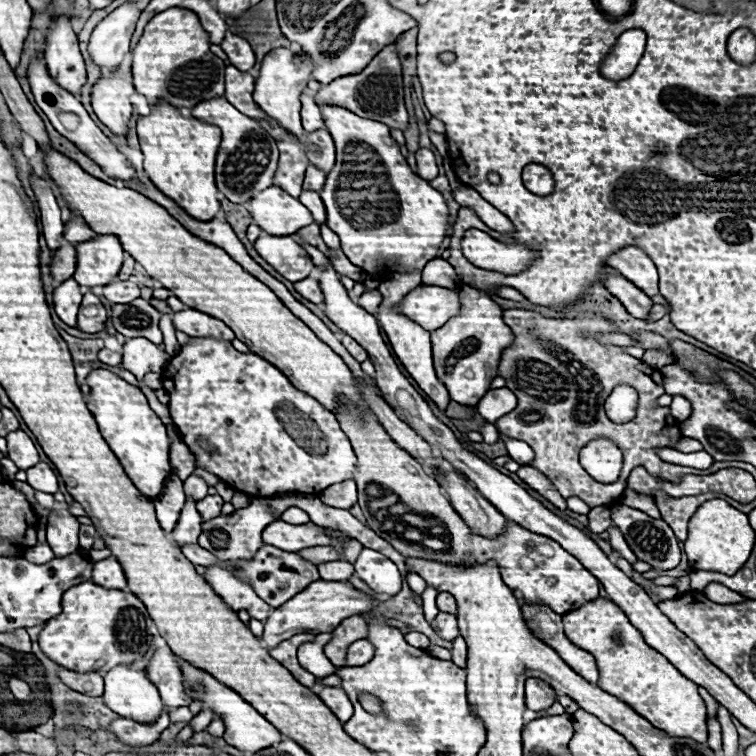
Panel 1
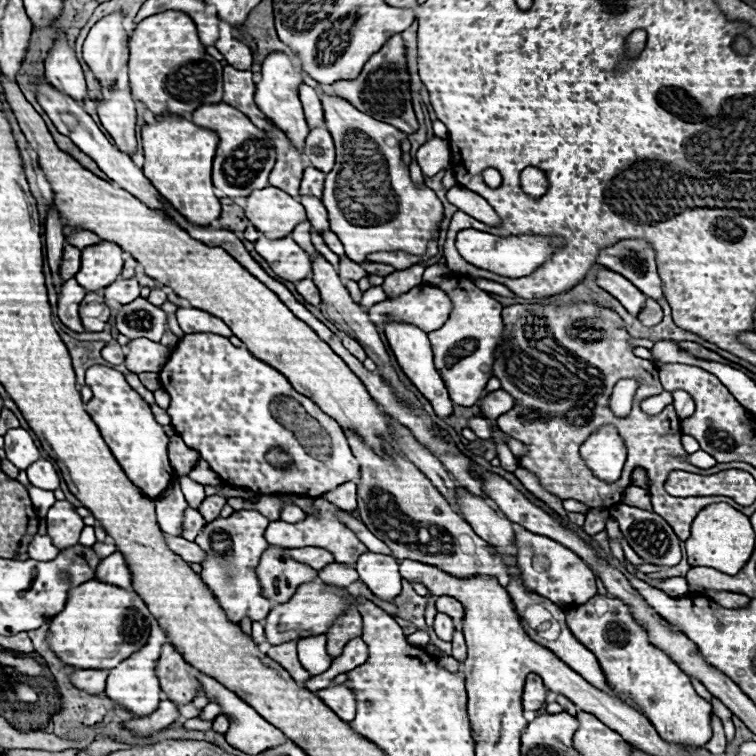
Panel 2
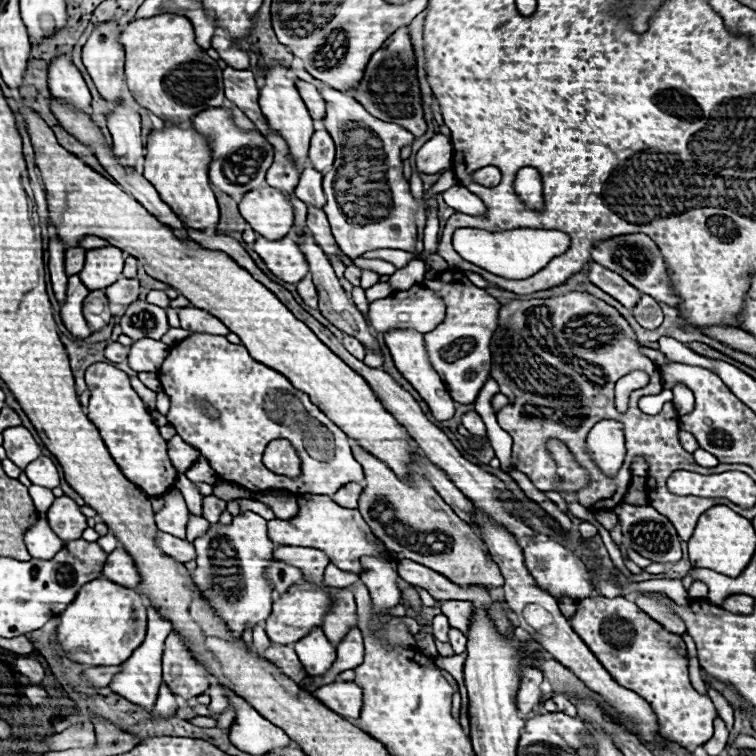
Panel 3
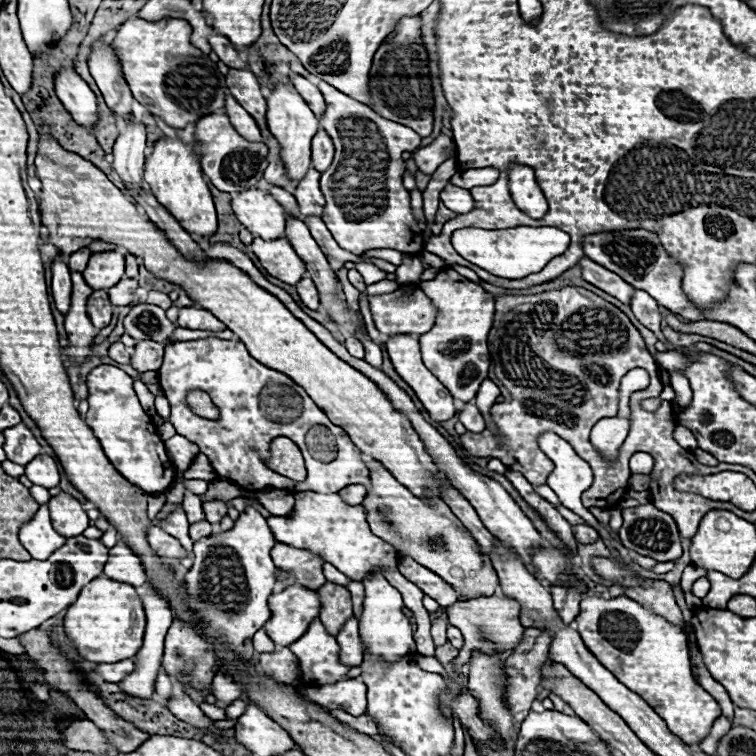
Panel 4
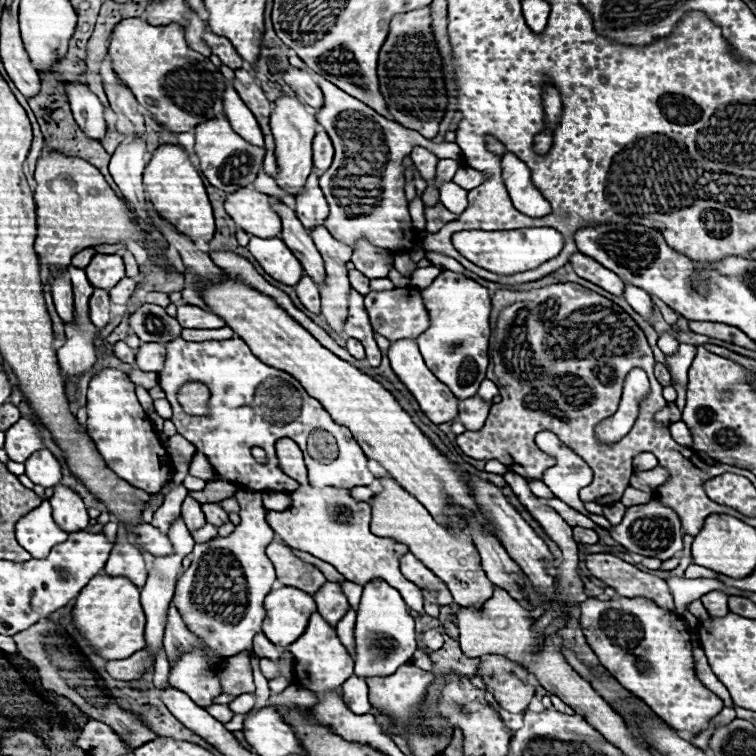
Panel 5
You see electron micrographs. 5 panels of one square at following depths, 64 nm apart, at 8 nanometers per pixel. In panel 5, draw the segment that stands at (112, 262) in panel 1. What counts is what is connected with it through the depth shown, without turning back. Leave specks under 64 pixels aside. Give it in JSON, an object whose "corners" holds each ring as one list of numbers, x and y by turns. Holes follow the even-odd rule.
{"corners":[[94,254,90,264,84,268,90,284,94,288,112,288,124,278,124,262,118,254]]}

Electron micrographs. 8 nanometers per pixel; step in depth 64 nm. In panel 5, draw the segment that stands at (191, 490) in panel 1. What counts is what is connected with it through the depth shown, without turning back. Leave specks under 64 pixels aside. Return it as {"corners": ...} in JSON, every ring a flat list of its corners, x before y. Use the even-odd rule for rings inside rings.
{"corners":[[186,496,184,504,182,504,182,516,184,516,184,522,186,522,186,526,190,530,196,530,196,528,206,524,204,512,200,508,200,502,196,502,192,496]]}

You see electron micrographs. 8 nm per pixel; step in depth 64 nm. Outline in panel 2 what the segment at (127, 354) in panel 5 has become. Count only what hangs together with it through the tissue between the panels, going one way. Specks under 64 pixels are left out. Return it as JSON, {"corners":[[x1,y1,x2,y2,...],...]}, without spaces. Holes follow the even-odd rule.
{"corners":[[106,346,106,348,102,348,102,358,108,364,122,364,124,362,124,350,122,350,122,346]]}

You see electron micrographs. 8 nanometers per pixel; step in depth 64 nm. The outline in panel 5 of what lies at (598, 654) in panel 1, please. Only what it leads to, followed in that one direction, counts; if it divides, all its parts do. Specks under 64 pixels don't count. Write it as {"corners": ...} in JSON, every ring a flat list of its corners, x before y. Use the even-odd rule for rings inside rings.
{"corners":[[588,598,580,604,580,628,586,636,588,646,598,656,600,664,634,696,644,700,656,716,660,716,670,728,678,732,688,732,690,736,700,734,708,722,722,710,722,700,712,694,694,674,694,658,690,632,682,616,674,616,644,598,618,598,618,600,596,600]]}

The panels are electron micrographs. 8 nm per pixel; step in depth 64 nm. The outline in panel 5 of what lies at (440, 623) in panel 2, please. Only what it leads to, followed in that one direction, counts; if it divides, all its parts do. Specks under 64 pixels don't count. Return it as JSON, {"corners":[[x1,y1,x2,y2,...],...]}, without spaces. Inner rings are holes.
{"corners":[[432,628,432,630,428,630,428,632,424,634,424,644,428,646,428,652,426,652,426,654,440,650,440,648,442,648,442,644,444,644,442,632,440,632,438,628]]}

